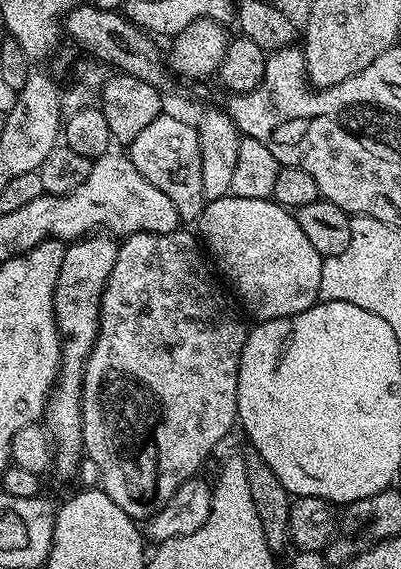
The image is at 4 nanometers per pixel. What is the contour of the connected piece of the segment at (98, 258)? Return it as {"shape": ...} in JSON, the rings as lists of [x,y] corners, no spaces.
{"shape":[[[94,232],[72,244],[66,245],[63,256],[63,268],[59,268],[59,280],[55,284],[55,296],[53,297],[53,319],[57,321],[57,329],[60,330],[61,343],[61,371],[57,374],[57,383],[49,394],[49,403],[45,405],[43,415],[44,425],[55,443],[55,471],[61,478],[72,479],[76,475],[78,466],[83,459],[83,447],[81,444],[81,389],[83,388],[83,376],[85,365],[89,359],[91,348],[97,339],[99,332],[99,320],[101,319],[101,301],[107,280],[111,276],[111,268],[115,268],[115,256],[119,242],[116,237],[105,232]]]}

